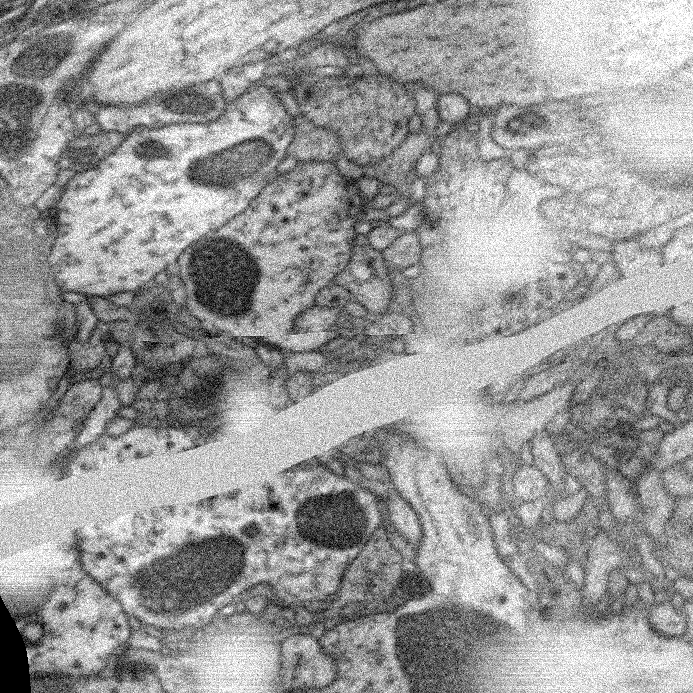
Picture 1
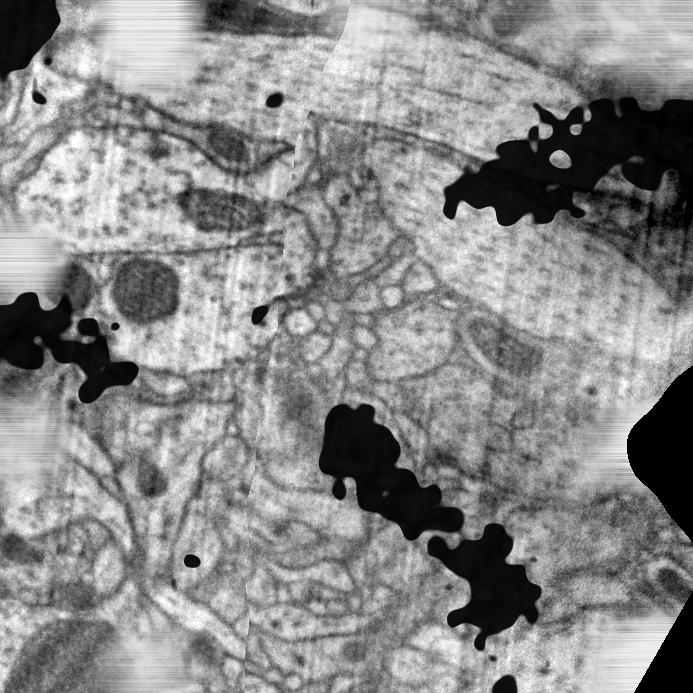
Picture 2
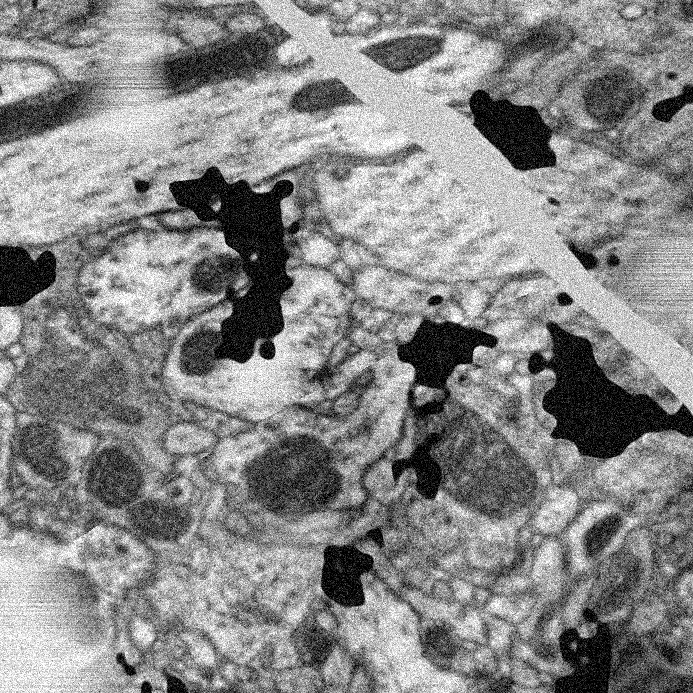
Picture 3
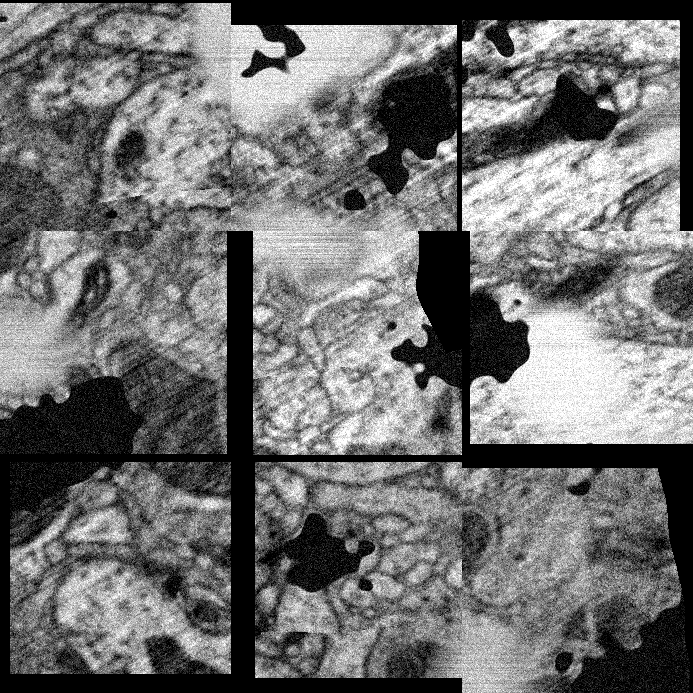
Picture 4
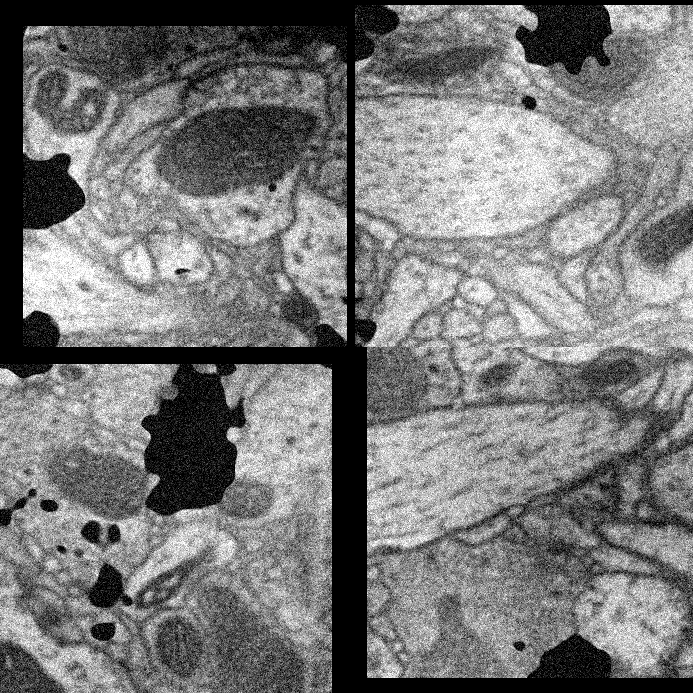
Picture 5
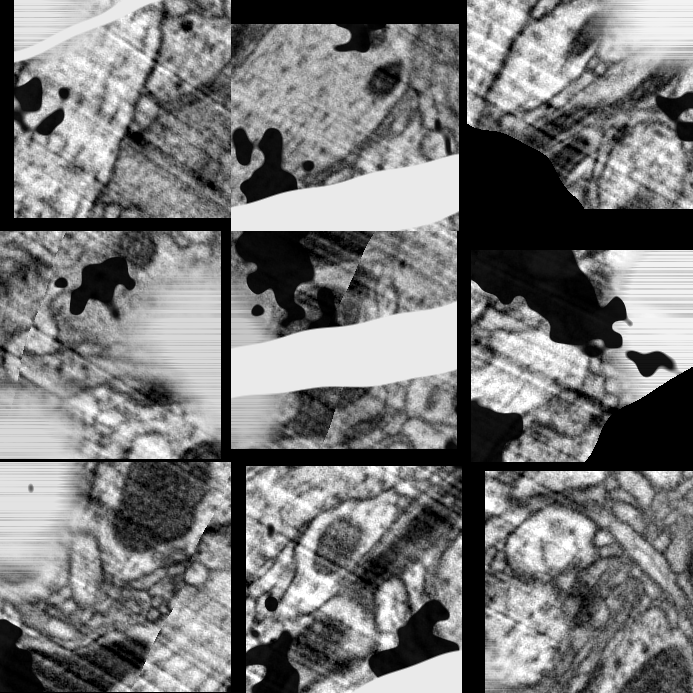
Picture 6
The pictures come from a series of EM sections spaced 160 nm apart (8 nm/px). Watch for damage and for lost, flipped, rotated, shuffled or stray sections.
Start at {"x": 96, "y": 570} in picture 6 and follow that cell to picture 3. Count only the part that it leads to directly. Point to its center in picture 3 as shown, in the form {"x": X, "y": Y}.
{"x": 184, "y": 439}

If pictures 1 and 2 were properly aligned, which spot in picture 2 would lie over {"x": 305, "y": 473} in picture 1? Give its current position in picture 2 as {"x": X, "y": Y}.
{"x": 62, "y": 434}

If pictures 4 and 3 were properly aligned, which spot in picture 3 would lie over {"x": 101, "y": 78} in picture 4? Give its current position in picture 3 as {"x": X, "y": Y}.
{"x": 199, "y": 273}

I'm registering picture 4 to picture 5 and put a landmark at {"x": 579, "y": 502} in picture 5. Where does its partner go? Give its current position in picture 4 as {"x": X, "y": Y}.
{"x": 104, "y": 19}

